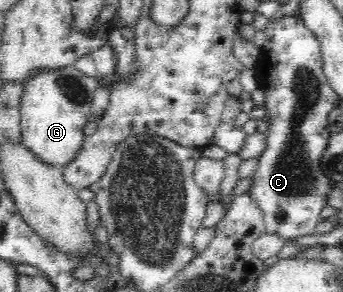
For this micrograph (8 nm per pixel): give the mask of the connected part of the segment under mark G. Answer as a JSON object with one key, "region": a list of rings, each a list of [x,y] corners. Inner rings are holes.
{"region":[[[74,66],[42,73],[24,85],[21,143],[45,167],[64,170],[83,151],[87,139],[84,127],[92,114],[92,99],[97,85],[98,77],[87,76]]]}

